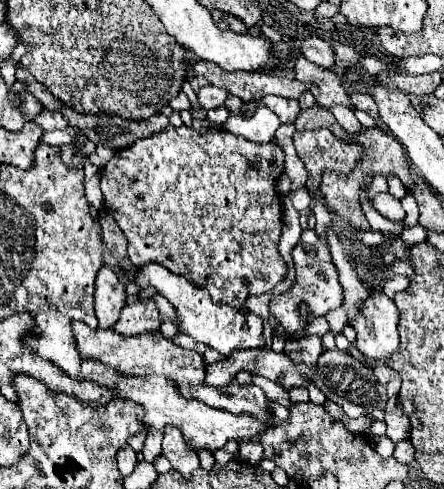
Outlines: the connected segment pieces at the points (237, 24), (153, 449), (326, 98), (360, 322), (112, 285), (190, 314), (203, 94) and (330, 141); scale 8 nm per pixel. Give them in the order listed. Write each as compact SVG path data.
M236 17L216 19L216 25L218 25L220 29L230 29L230 31L234 31L234 33L248 33L248 27L246 27L240 19L236 19Z
M148 429L144 449L142 449L142 455L148 463L154 463L154 459L160 455L160 443L162 443L162 433L154 431L154 429Z
M300 55L296 59L296 65L294 65L294 71L296 71L296 79L298 81L312 81L314 87L310 87L312 95L316 97L316 103L330 109L334 105L344 105L344 107L350 107L352 111L356 109L350 101L350 95L346 93L346 89L342 87L340 79L336 77L334 71L326 71L314 63L310 63L304 55Z
M366 263L368 265L368 279L366 281L366 289L368 289L368 299L358 305L358 315L356 319L350 321L350 325L356 331L356 341L358 341L358 349L372 361L382 361L386 363L388 357L398 349L400 337L398 337L398 309L394 305L394 301L390 297L386 297L382 293L382 283L394 277L394 271L390 267L386 267L384 263Z
M102 267L96 277L94 301L96 301L98 327L102 329L112 327L126 305L126 291L124 281L110 267Z
M150 263L144 265L136 277L128 277L130 281L138 283L138 287L148 287L154 285L156 291L160 295L164 295L178 311L178 327L184 335L190 335L192 339L206 343L210 347L214 347L218 353L222 355L230 355L234 349L246 349L246 347L264 347L264 321L262 317L254 315L254 313L242 313L242 311L234 311L232 307L226 307L222 303L214 303L208 295L206 289L196 287L194 283L190 283L188 279L170 273L166 267L160 267L158 263Z
M206 85L206 87L202 87L196 95L198 95L198 105L200 105L202 109L222 107L224 101L226 101L226 97L228 97L228 93L226 93L224 89L214 87L214 85Z
M328 129L296 131L292 139L298 157L308 169L306 187L310 193L314 193L320 187L322 173L326 169L334 169L348 175L362 157L362 145L344 143L336 139L336 135Z

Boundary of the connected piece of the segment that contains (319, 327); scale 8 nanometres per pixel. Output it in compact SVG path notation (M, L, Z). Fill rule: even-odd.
M318 317L318 319L312 319L310 323L308 323L308 327L306 327L306 335L318 335L318 337L322 337L324 333L328 333L328 323L326 323L326 319L324 317Z

